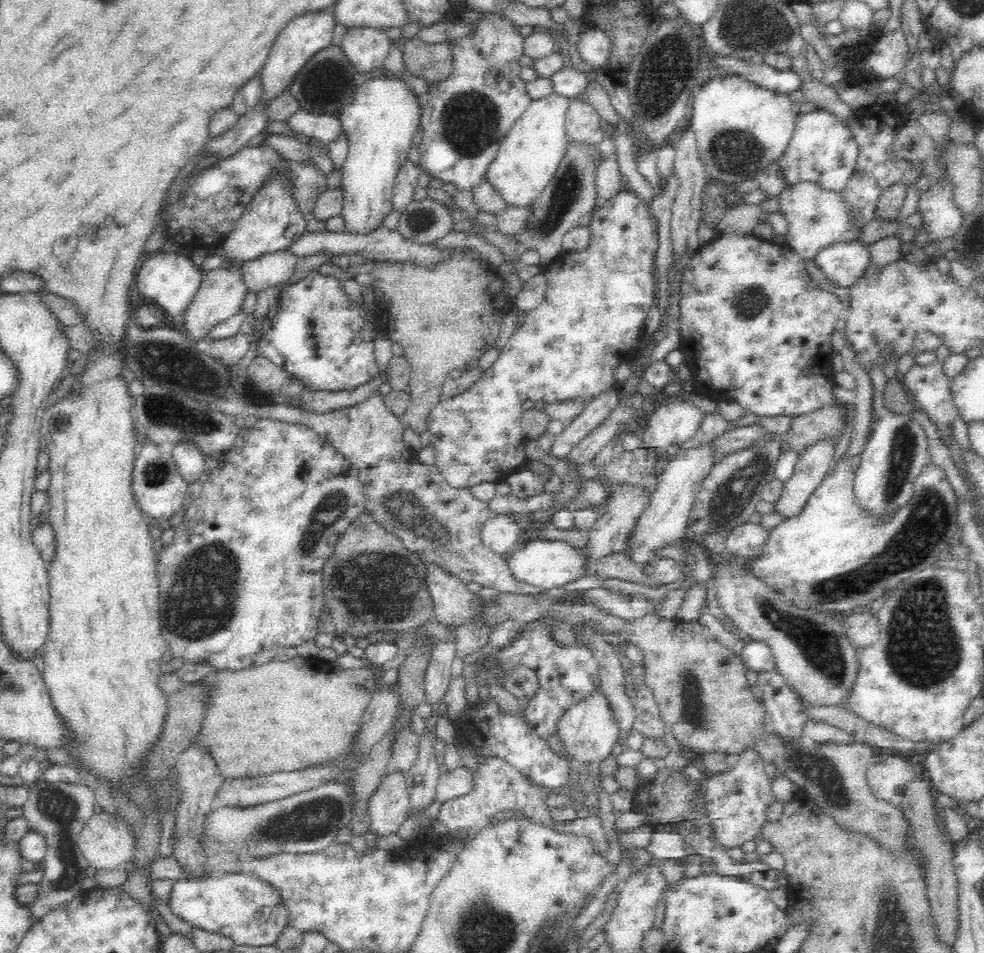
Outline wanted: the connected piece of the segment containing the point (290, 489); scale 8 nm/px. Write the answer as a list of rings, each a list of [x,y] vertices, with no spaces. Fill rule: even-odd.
[[[258,417],[252,426],[238,429],[238,434],[232,446],[217,459],[217,466],[203,479],[203,489],[198,498],[188,499],[184,518],[174,528],[173,542],[162,547],[160,559],[157,562],[159,586],[159,611],[161,618],[161,634],[172,651],[173,657],[182,658],[185,663],[205,662],[221,670],[240,670],[260,666],[276,659],[281,649],[296,647],[314,640],[319,630],[317,624],[324,610],[324,578],[322,568],[326,558],[330,556],[335,542],[347,526],[358,515],[365,511],[365,497],[361,478],[356,468],[344,456],[338,454],[327,441],[323,441],[312,427],[302,423],[284,422],[270,417]]]

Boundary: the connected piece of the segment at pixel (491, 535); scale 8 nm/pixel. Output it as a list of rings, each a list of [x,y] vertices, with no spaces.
[[[502,513],[490,517],[480,531],[483,545],[497,555],[505,552],[516,542],[520,526],[513,514]]]

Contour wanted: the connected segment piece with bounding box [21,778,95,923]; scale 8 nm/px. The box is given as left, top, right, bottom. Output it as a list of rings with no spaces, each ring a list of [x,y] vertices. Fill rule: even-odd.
[[[42,778],[36,786],[29,789],[29,795],[22,807],[22,816],[28,820],[31,831],[44,836],[47,852],[42,880],[37,883],[36,898],[27,905],[32,923],[44,915],[56,910],[61,904],[70,902],[80,891],[84,880],[88,861],[79,850],[79,834],[87,820],[94,814],[95,794],[86,786],[76,786],[64,782],[50,784]]]

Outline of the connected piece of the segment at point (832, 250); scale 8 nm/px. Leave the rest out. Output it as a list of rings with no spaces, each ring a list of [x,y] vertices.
[[[858,241],[838,242],[824,248],[815,263],[827,280],[836,287],[852,288],[869,268],[869,246]]]

